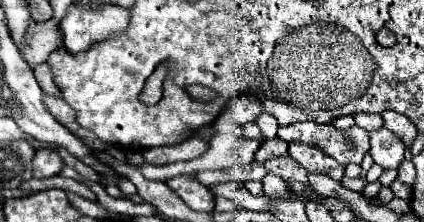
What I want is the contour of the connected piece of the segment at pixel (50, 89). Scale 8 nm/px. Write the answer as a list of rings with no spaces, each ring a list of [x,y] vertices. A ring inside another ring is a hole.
[[[47,64],[35,66],[33,68],[33,74],[35,74],[35,78],[37,78],[37,82],[39,82],[41,90],[43,90],[43,94],[47,94],[47,96],[55,96],[57,94],[59,96],[59,88],[55,86],[55,82],[51,78],[51,70],[49,70]]]

